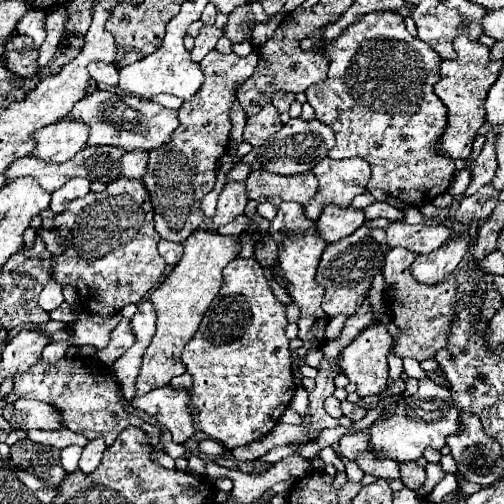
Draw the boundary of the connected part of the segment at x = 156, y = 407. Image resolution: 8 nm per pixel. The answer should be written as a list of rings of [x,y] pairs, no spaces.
[[[164,386],[148,392],[146,396],[136,396],[132,404],[150,404],[150,416],[156,416],[158,422],[170,430],[174,442],[182,444],[194,434],[194,424],[186,400],[186,390],[172,390]]]

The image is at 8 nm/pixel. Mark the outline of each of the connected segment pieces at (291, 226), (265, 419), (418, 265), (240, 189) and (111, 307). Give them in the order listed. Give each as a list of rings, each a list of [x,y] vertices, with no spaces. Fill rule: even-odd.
[[[282,202],[278,206],[276,218],[270,222],[270,236],[274,238],[274,242],[280,248],[280,270],[284,274],[284,278],[290,282],[290,294],[296,300],[296,304],[300,306],[298,338],[302,340],[302,346],[298,350],[298,356],[306,358],[310,350],[316,350],[324,344],[324,340],[326,340],[324,330],[330,320],[328,314],[320,308],[324,288],[320,288],[320,284],[316,284],[316,278],[314,278],[316,268],[318,268],[318,260],[326,248],[326,242],[318,236],[316,224],[304,216],[302,206],[296,202]]]
[[[234,258],[226,266],[220,292],[208,306],[196,334],[182,350],[182,362],[192,376],[190,406],[194,410],[194,422],[208,438],[216,440],[226,450],[248,446],[272,432],[296,392],[288,350],[290,340],[284,334],[286,324],[284,304],[274,296],[260,264],[254,258]]]
[[[454,236],[440,250],[426,254],[426,256],[416,256],[410,272],[414,280],[422,284],[428,284],[428,286],[440,284],[456,270],[466,250],[468,250],[468,242],[460,236]]]
[[[230,182],[224,186],[218,198],[218,208],[216,214],[212,216],[214,226],[224,226],[232,222],[238,214],[244,214],[246,208],[246,192],[244,192],[244,182]]]
[[[118,178],[106,186],[104,192],[90,192],[84,198],[76,198],[68,204],[62,214],[54,216],[52,232],[64,240],[66,250],[60,256],[52,256],[52,278],[60,286],[74,286],[78,292],[78,306],[96,314],[96,316],[112,316],[120,312],[126,304],[142,302],[148,292],[160,282],[166,262],[158,254],[160,236],[152,224],[152,204],[148,192],[140,180]]]

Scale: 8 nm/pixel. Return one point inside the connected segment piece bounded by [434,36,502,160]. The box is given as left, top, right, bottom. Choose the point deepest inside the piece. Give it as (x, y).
(464, 82)

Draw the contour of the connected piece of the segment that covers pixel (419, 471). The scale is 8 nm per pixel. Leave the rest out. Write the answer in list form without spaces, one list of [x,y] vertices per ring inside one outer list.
[[[412,462],[412,464],[400,464],[400,478],[406,488],[416,490],[424,482],[426,474],[424,474],[424,468],[420,468],[416,462]]]

